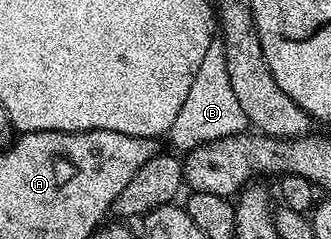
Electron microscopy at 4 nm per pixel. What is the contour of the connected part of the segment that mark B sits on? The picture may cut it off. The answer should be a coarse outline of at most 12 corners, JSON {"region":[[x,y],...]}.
{"region":[[223,39],[196,66],[168,140],[187,152],[245,133]]}

